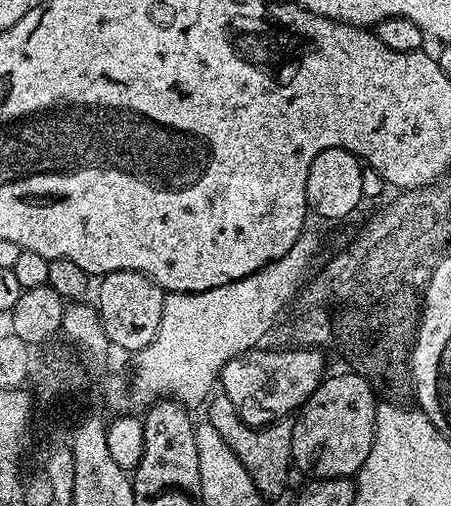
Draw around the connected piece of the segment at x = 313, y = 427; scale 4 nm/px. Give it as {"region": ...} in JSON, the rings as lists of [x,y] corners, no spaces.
{"region":[[[346,374],[324,378],[307,398],[293,423],[291,462],[311,479],[358,476],[365,465],[365,457],[369,457],[375,436],[377,395],[374,395],[372,385],[360,375]]]}

